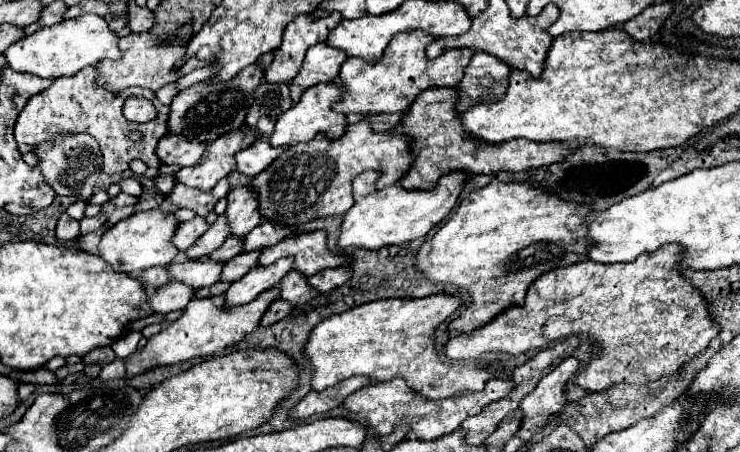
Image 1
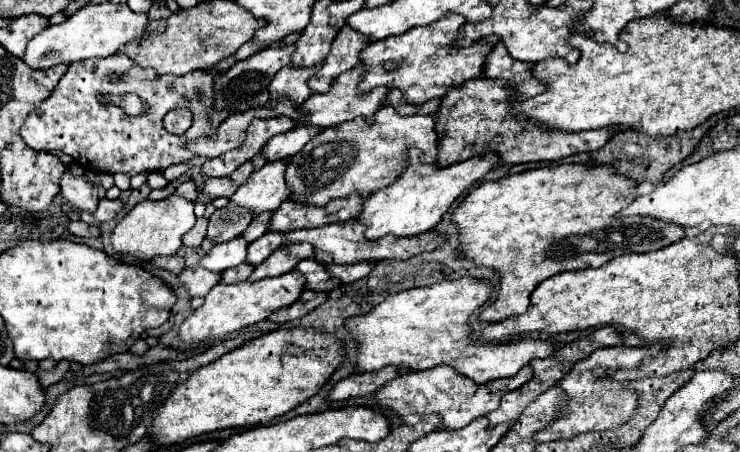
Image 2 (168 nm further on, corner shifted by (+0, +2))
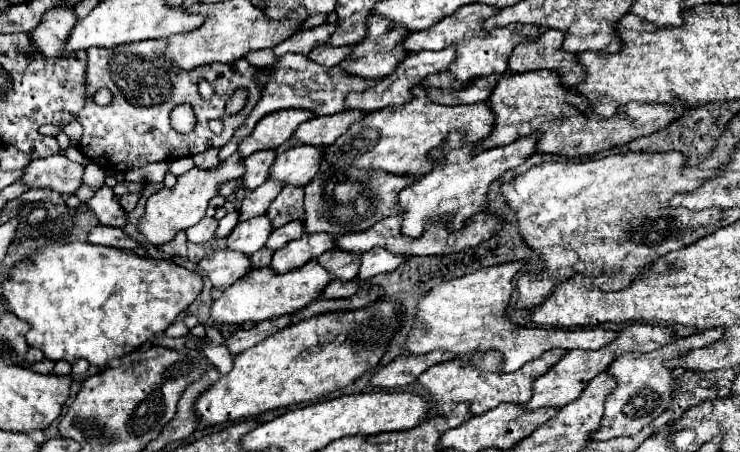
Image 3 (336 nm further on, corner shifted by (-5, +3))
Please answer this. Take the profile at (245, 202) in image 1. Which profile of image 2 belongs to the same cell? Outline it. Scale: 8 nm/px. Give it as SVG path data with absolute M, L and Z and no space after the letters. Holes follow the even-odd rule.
M267 161L261 169L251 173L251 177L233 193L231 201L249 207L255 215L275 211L291 193L285 183L287 165L289 161Z

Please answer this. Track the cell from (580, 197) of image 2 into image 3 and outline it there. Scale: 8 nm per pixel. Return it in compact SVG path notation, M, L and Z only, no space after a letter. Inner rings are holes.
M630 152L630 154L612 154L598 160L586 162L544 162L532 166L528 172L514 176L508 182L502 182L502 198L506 206L516 216L516 226L520 238L528 248L536 252L542 262L542 270L536 274L524 272L518 278L518 304L516 308L536 308L552 292L552 288L574 272L584 272L594 264L594 272L606 268L622 268L624 274L616 282L608 282L606 290L620 290L624 284L632 282L634 274L652 264L656 258L666 256L672 250L684 248L706 234L714 234L722 222L722 210L708 208L702 212L690 212L686 208L670 208L668 202L676 192L696 190L702 182L688 180L680 174L684 166L680 152L668 154L650 154L650 152Z

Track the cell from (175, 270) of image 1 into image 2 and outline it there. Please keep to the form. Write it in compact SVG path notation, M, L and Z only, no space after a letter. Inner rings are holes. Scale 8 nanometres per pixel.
M241 235L225 243L215 243L213 249L199 261L199 265L209 271L225 271L237 267L247 259L247 247L249 243Z

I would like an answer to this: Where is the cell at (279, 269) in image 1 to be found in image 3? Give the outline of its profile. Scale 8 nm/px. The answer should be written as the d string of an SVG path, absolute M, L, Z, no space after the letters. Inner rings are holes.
M304 234L302 238L292 240L284 248L276 250L272 256L270 268L276 274L284 274L304 266L306 262L318 258L320 254L332 248L334 248L334 238L330 234Z

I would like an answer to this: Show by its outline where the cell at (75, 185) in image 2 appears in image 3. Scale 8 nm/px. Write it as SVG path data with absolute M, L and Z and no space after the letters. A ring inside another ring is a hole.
M102 186L90 200L88 206L94 210L94 214L98 216L100 224L106 226L118 226L122 228L126 224L126 214L120 208L120 204L114 200L114 190L108 186Z

